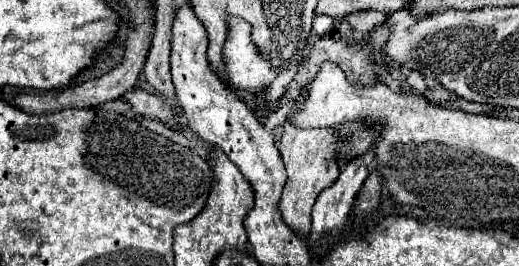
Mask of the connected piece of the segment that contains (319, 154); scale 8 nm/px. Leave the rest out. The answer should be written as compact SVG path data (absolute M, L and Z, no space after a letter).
M284 122L279 152L288 172L288 180L284 186L284 194L280 198L280 212L284 222L300 234L310 232L310 214L318 194L326 186L330 186L340 174L336 158L338 142L340 142L338 128L298 128L292 122Z

